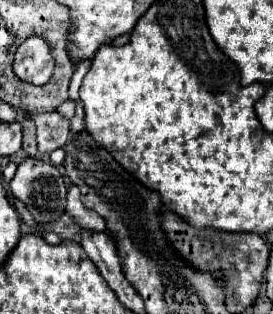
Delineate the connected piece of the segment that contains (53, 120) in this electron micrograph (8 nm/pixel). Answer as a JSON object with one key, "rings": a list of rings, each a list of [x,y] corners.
{"rings":[[[57,111],[37,115],[35,125],[37,125],[37,143],[41,155],[49,155],[51,151],[65,147],[65,143],[71,137],[69,121],[65,121]]]}

